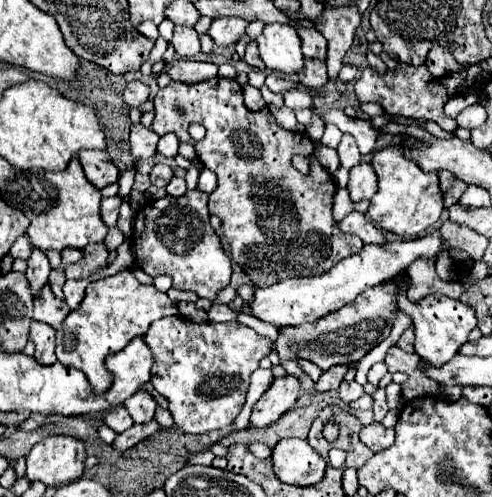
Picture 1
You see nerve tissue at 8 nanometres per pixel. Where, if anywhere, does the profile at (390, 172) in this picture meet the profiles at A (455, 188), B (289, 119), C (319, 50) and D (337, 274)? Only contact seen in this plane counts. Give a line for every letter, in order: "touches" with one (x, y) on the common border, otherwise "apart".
A: touches (440, 189)
B: apart
C: apart
D: touches (415, 238)

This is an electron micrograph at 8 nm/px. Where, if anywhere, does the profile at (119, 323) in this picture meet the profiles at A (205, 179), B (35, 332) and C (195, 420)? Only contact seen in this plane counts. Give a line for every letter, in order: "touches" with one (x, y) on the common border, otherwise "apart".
A: apart
B: touches (55, 345)
C: touches (158, 319)

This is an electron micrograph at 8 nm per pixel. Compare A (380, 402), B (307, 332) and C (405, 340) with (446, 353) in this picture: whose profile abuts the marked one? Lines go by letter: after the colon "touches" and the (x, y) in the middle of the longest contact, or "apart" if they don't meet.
A: apart
B: touches (397, 299)
C: touches (414, 338)

